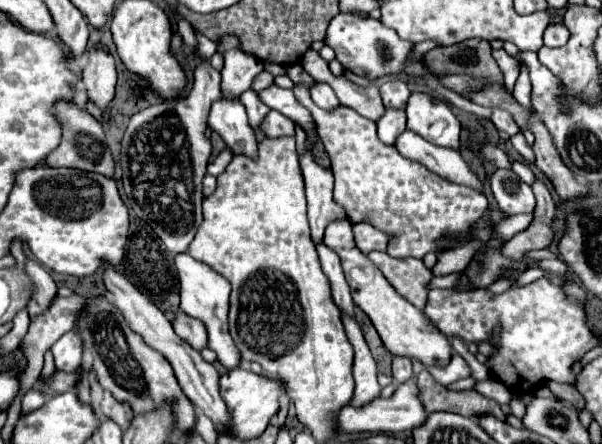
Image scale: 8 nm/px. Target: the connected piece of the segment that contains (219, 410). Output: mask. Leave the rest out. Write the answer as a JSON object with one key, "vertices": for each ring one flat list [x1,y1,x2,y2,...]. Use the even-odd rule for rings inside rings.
{"vertices":[[104,266,102,280,104,280,106,290,112,294,114,304,116,304,118,310,124,314,128,326,130,326,136,334,140,334,148,346,152,346,152,348,156,348,158,352,162,352,164,358,172,364,174,374,176,374,176,378,178,378,178,382,180,382,180,388,182,388,184,394,190,398,190,402,192,402,200,412,204,412,218,428,224,428,224,426,228,424,228,412,226,412,226,404,224,404,224,400,220,398,220,392,218,392,218,378,220,378,220,376,218,376,216,368,214,368,210,362,206,362,206,360,200,356,198,350,194,350,194,348,190,348,190,344,182,342,182,340,176,336,170,320,154,306,154,302,152,302,148,296,144,296,144,294,142,294,124,274,120,274,114,266]]}

